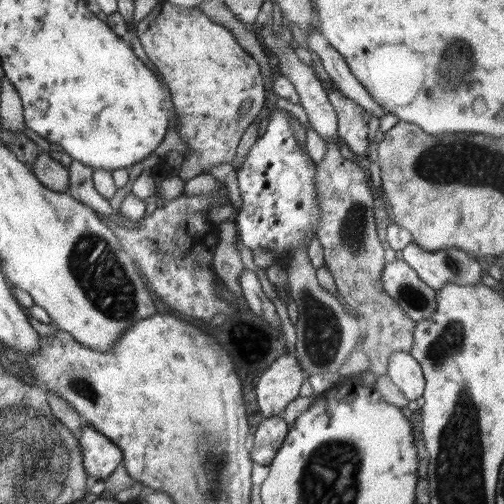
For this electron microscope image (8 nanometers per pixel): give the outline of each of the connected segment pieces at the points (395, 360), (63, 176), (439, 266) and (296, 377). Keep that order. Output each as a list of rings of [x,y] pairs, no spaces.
[[[396,352],[389,359],[387,375],[409,401],[423,396],[425,378],[420,364],[410,353]]]
[[[42,149],[38,151],[32,169],[36,178],[38,178],[43,185],[46,185],[46,188],[63,193],[68,192],[68,189],[70,189],[68,169],[60,164],[60,162],[52,159],[46,151]]]
[[[412,242],[401,250],[401,259],[407,262],[418,273],[420,279],[435,291],[440,290],[446,284],[458,284],[459,286],[476,285],[481,282],[485,272],[494,272],[496,265],[489,262],[485,256],[475,257],[473,253],[456,247],[446,247],[437,251],[429,251]]]
[[[284,353],[268,366],[256,386],[256,404],[264,419],[284,413],[286,406],[300,396],[305,376],[295,354]]]

